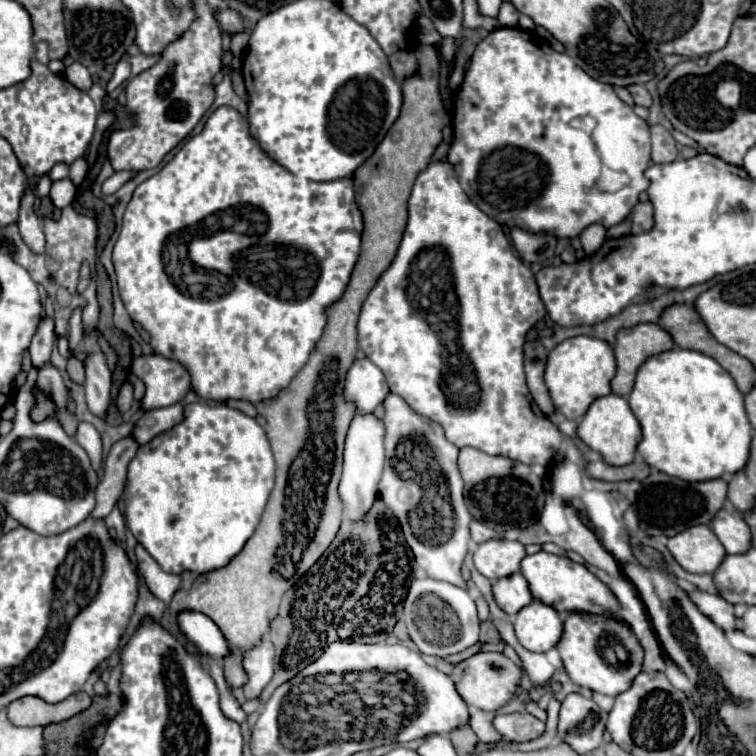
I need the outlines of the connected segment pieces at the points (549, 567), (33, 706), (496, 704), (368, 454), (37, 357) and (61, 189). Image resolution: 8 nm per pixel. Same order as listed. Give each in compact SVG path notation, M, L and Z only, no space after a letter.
M540 551L536 555L526 555L522 559L522 575L528 581L534 599L554 607L562 615L566 611L602 611L602 615L614 615L614 619L622 619L620 603L614 597L614 593L608 589L608 585L604 585L594 573L590 573L588 567L578 565L568 557L552 555L546 551Z
M76 693L68 699L50 705L40 697L22 697L8 705L8 719L18 727L46 727L50 723L62 723L76 713L88 709L92 697L88 693Z
M476 653L454 667L452 679L460 697L470 707L478 707L482 711L498 711L516 697L524 681L524 671L514 661L510 661L504 653Z
M356 413L346 433L344 471L340 481L340 497L344 501L344 515L348 519L362 519L370 511L378 495L378 479L384 463L384 423L374 413Z
M42 319L40 325L38 325L38 331L32 339L32 345L30 345L30 355L32 355L32 365L38 369L38 367L44 367L48 361L50 361L50 353L52 353L52 347L54 347L54 341L56 341L56 333L54 333L54 323L52 319Z
M60 179L60 181L54 181L52 183L52 189L50 189L50 197L52 197L52 203L56 207L68 207L72 203L76 195L76 185L72 183L72 179Z

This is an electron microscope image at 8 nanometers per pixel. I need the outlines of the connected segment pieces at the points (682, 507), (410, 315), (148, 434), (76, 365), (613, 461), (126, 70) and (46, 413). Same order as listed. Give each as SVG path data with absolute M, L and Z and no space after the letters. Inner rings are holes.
M652 469L652 473L642 481L642 493L636 505L640 517L640 529L650 537L656 535L674 537L676 533L686 531L694 525L708 525L714 519L714 515L724 507L726 491L728 483L724 479L686 483L678 477L670 477L662 471Z
M434 161L430 163L416 179L410 201L408 201L408 225L400 243L400 249L396 253L396 259L392 261L392 265L384 271L384 275L378 279L376 287L370 291L368 299L362 305L360 311L360 319L358 319L358 345L360 349L366 353L366 357L376 363L392 393L398 393L400 397L406 399L406 403L420 415L426 415L428 419L440 423L446 431L446 439L450 443L454 443L458 449L462 447L476 447L488 455L502 455L502 457L510 457L514 461L526 463L526 465L544 465L548 467L556 453L560 451L562 445L562 433L560 429L542 413L534 413L532 409L532 397L528 393L526 387L526 377L524 377L524 363L522 363L522 345L526 341L526 333L530 331L530 327L540 321L546 315L546 307L542 303L542 297L538 293L538 285L534 279L534 273L530 271L530 267L526 263L522 263L520 257L516 257L512 253L512 245L508 241L508 235L504 233L504 229L490 219L486 213L482 213L470 199L468 195L462 191L458 179L454 177L452 165L448 161L440 163Z
M174 403L170 407L146 411L144 417L136 423L132 435L140 445L146 445L150 439L154 439L154 435L160 435L162 431L170 431L174 423L182 421L182 407L184 407L182 403Z
M76 357L68 359L68 369L66 371L68 371L68 377L74 383L84 383L84 365Z
M606 395L596 399L582 421L578 423L578 437L594 451L598 451L608 465L628 465L636 455L636 447L642 441L642 427L630 411L628 399L622 395Z
M126 53L126 55L116 63L114 77L110 79L110 83L108 83L106 91L108 91L108 93L110 93L110 91L114 91L114 89L116 89L120 83L124 83L128 77L130 77L130 55Z
M36 391L36 407L34 407L34 411L32 411L32 417L34 417L36 421L40 421L40 419L44 419L44 417L56 417L56 415L54 415L54 403L52 403L46 395L42 395L40 391Z

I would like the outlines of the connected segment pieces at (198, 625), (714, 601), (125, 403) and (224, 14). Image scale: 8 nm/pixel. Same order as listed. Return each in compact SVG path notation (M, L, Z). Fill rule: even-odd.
M182 611L178 615L178 625L180 625L182 633L186 635L186 639L192 641L194 645L198 645L198 649L208 653L210 657L220 659L220 657L228 655L228 643L224 639L222 631L206 615L194 613L194 611Z
M696 591L690 593L692 601L698 605L698 609L710 617L720 629L724 631L736 631L736 613L734 613L734 605L730 605L728 601L724 601L720 595L710 595L706 591Z
M124 383L124 385L122 385L116 403L118 403L118 409L120 409L122 413L130 409L130 405L132 405L132 385L130 385L130 383Z
M218 9L216 11L216 21L220 25L220 31L234 37L238 31L242 31L242 15L238 15L238 11L234 9Z

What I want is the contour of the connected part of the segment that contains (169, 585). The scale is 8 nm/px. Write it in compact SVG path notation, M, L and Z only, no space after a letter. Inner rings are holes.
M142 545L136 547L136 557L138 557L140 573L144 575L146 585L152 591L152 595L158 597L164 603L170 603L172 595L180 589L182 577L180 575L174 575L174 573L162 571L162 567L154 561L154 557Z

